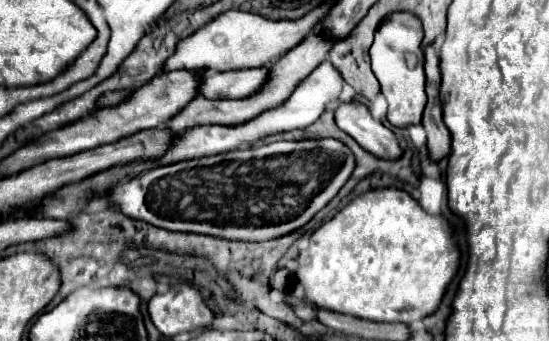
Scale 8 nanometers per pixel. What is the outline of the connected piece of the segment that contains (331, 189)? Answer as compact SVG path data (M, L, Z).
M300 140L272 142L226 154L184 160L142 172L110 190L108 198L126 216L136 216L152 226L174 232L200 232L208 236L226 236L228 240L270 240L302 228L318 210L322 210L344 186L352 174L354 160L348 150L338 150L338 140Z

